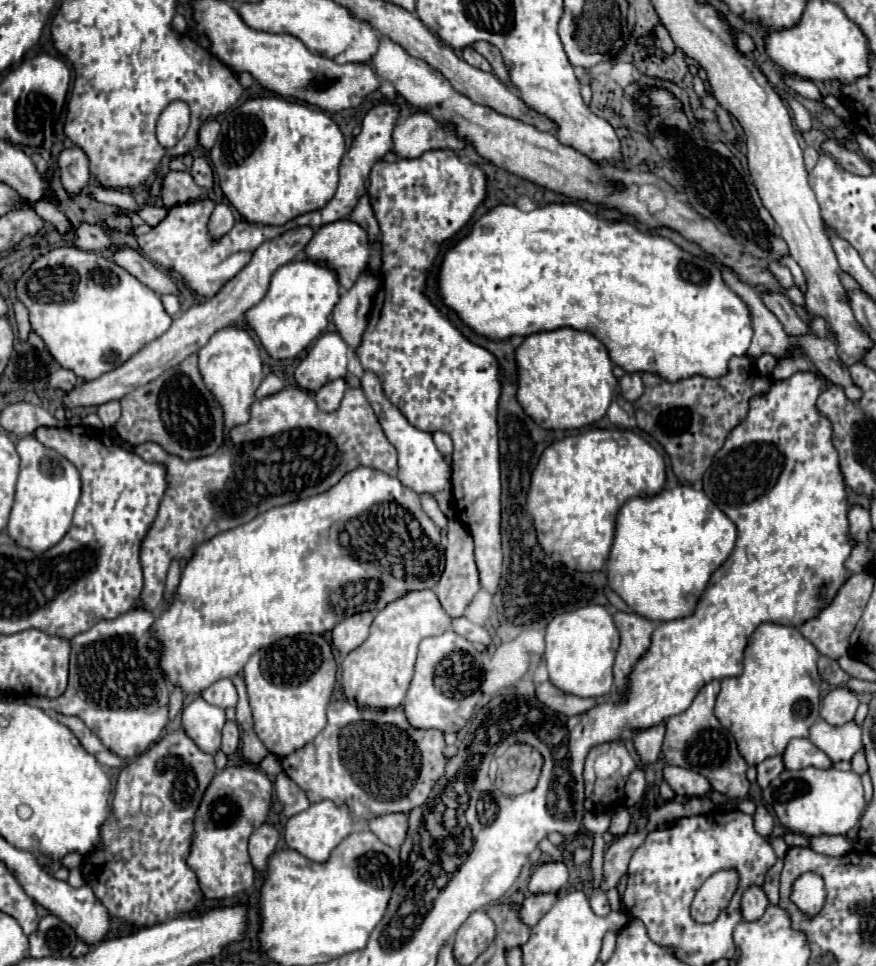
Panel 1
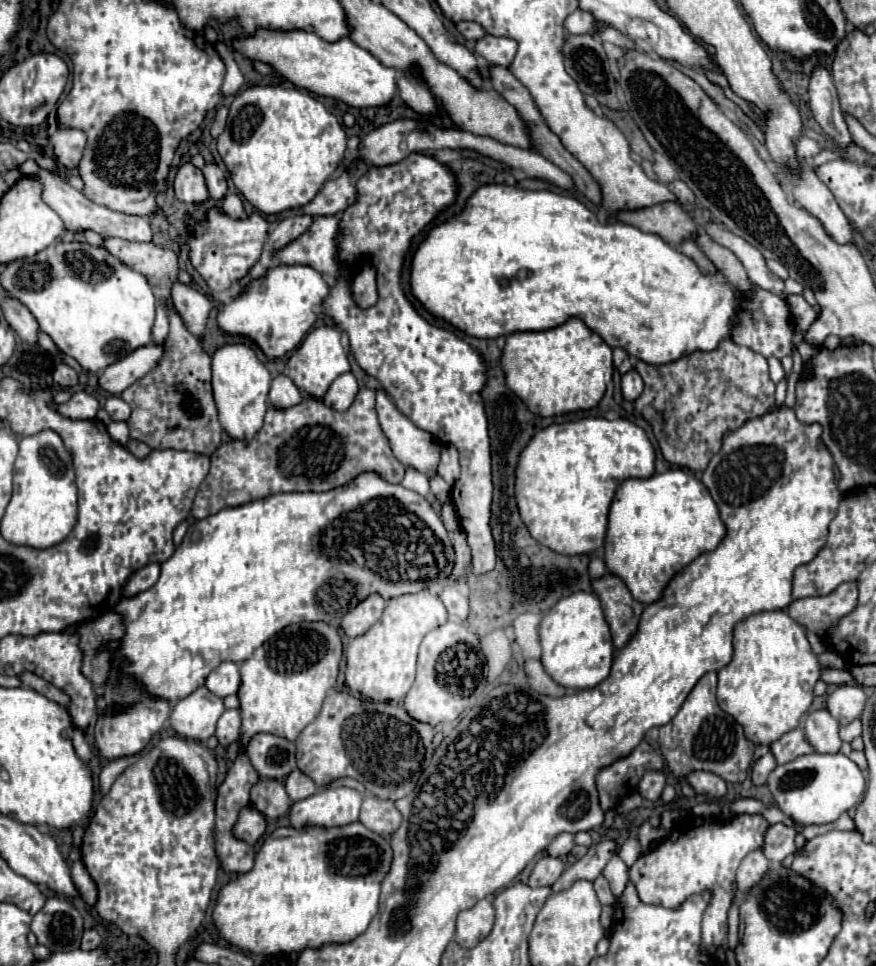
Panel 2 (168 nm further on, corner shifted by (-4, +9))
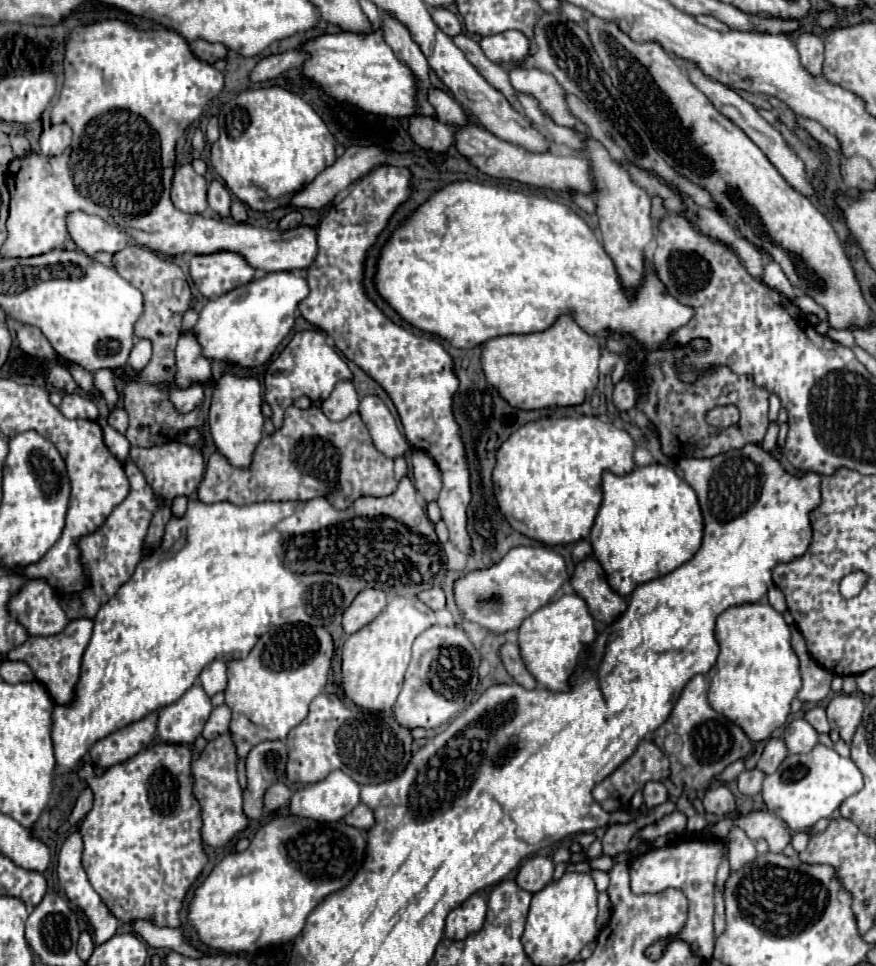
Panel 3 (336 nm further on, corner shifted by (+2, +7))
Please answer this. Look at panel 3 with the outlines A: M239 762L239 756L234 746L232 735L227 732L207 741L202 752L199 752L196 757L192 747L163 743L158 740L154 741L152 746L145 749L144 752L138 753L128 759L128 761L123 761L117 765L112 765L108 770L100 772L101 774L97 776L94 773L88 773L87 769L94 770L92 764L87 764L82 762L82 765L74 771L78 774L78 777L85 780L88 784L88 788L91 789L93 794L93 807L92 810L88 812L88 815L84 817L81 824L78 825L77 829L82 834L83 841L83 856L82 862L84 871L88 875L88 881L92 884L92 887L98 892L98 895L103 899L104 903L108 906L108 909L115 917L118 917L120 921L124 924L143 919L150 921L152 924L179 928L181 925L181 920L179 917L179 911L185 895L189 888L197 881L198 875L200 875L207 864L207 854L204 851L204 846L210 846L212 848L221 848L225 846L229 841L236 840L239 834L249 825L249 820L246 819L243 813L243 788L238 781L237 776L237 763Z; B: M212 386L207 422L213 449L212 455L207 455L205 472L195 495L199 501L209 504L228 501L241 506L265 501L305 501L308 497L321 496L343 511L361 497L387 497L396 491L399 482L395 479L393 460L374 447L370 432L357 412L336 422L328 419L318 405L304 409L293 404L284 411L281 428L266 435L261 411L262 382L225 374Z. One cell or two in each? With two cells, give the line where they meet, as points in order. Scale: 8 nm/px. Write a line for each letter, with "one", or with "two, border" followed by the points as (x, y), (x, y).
A: two, border (194, 756), (189, 775), (192, 780), (191, 791), (199, 805), (199, 835), (203, 846)
B: two, border (263, 434), (247, 468), (229, 464), (216, 449), (213, 449)

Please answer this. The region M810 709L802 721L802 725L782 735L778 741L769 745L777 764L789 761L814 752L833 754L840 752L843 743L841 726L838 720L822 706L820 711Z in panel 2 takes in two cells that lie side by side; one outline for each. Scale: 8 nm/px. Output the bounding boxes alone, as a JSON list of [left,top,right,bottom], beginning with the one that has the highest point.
[[802,706,843,754],[769,725,815,764]]

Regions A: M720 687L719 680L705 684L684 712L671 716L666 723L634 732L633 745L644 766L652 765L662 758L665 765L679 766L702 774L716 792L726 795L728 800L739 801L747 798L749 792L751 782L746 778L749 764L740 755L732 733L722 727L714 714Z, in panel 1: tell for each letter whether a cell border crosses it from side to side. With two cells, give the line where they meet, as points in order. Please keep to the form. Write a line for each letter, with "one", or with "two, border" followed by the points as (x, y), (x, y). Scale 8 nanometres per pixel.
A: two, border (665, 723), (660, 749), (662, 757)

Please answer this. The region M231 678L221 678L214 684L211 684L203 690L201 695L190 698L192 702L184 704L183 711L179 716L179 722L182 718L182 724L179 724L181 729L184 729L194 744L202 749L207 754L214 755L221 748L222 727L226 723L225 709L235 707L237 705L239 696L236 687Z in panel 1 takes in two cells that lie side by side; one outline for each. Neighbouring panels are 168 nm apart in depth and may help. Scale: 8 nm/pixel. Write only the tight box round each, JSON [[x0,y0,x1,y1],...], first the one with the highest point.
[[202,677,239,709],[179,695,226,755]]

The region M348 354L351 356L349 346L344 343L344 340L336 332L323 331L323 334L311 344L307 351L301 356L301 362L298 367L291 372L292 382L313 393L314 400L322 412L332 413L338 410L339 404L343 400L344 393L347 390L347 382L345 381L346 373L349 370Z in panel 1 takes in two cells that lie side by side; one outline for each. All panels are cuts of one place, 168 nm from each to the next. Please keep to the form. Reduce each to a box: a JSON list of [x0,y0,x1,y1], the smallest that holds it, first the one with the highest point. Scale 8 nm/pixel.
[[291,331,351,393],[313,378,347,413]]

